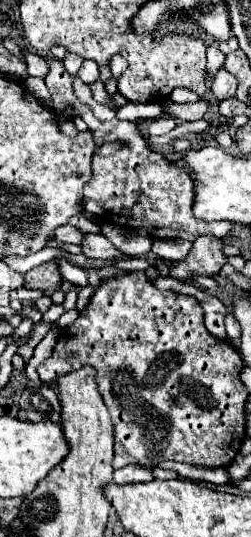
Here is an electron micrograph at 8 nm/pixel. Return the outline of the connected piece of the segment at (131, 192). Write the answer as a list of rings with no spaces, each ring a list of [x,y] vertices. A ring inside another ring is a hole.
[[[48,60],[50,72],[44,78],[50,90],[52,110],[62,112],[64,116],[80,116],[96,142],[92,158],[92,180],[84,186],[84,210],[104,218],[106,222],[118,228],[146,228],[152,238],[182,238],[194,240],[200,234],[226,238],[230,232],[230,222],[204,222],[198,220],[192,212],[194,204],[194,182],[188,172],[174,162],[168,162],[160,152],[154,152],[148,146],[148,140],[140,134],[134,122],[124,120],[98,120],[92,108],[80,102],[72,90],[72,76],[64,70],[60,60]],[[106,142],[122,142],[124,148],[112,156],[100,156],[100,146]]]

